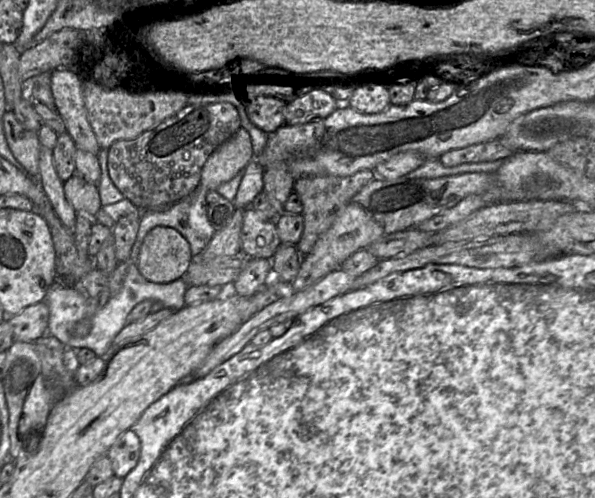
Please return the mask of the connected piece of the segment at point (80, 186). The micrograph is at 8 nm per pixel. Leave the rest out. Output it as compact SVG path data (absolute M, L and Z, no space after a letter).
M78 173L63 183L64 194L73 209L94 217L102 208L97 185L89 183Z

